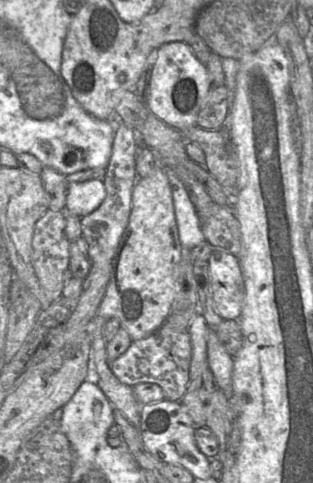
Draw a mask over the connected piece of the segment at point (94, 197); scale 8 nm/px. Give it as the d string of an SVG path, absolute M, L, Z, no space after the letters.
M91 179L75 182L67 187L65 212L83 217L96 210L106 196L101 180Z

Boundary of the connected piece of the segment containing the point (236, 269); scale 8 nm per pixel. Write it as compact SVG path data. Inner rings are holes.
M214 247L208 263L216 312L223 320L238 320L245 298L245 284L238 256Z

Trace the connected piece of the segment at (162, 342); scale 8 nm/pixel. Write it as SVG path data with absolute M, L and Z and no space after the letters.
M168 318L164 324L146 338L134 340L124 354L109 364L112 373L117 379L130 387L141 383L157 384L164 393L164 400L181 403L190 382L189 369L192 356L191 337L187 328L173 328L168 324Z

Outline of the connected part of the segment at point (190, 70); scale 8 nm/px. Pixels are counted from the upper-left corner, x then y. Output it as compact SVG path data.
M166 43L158 48L156 60L150 70L145 105L158 119L182 132L196 126L198 113L211 87L206 66L199 61L187 43Z

